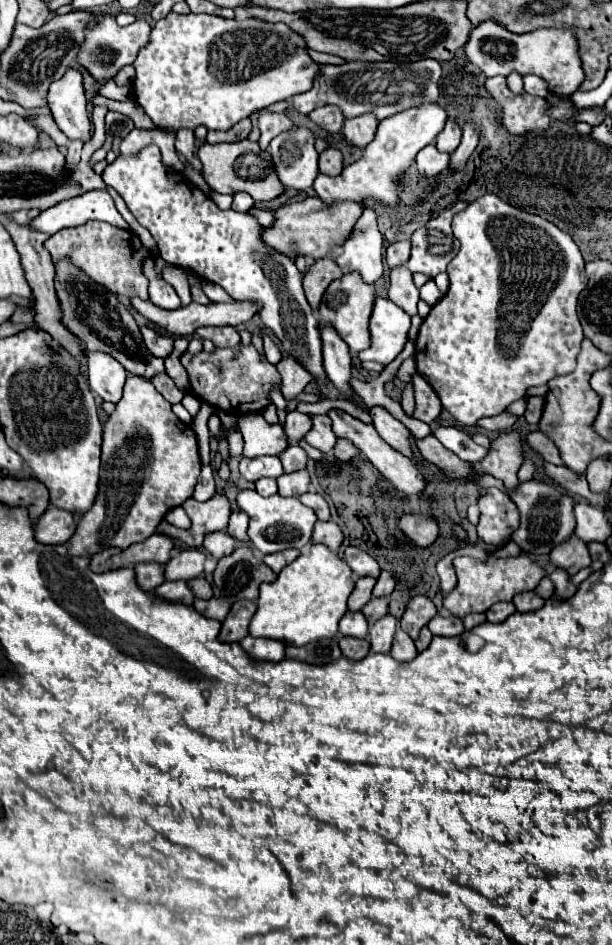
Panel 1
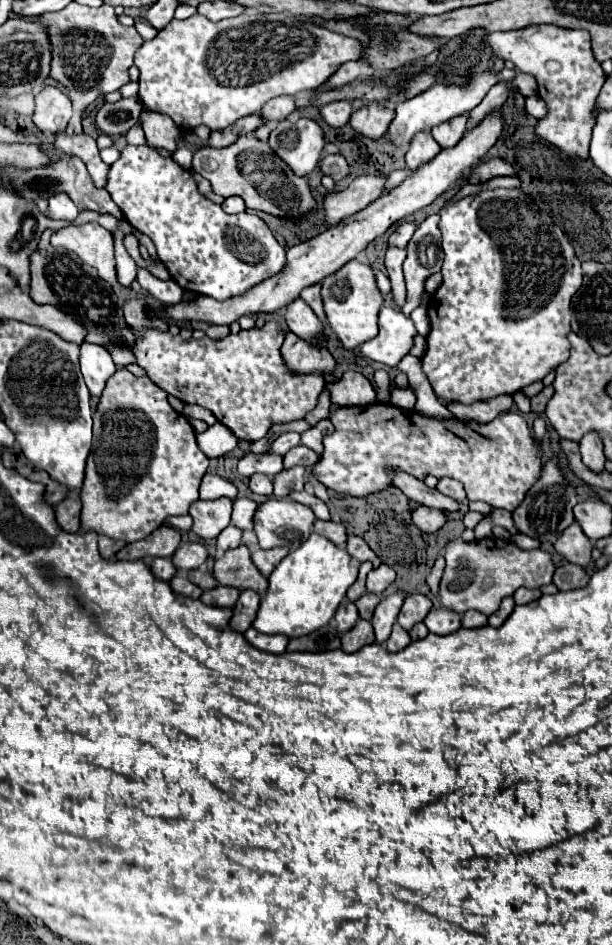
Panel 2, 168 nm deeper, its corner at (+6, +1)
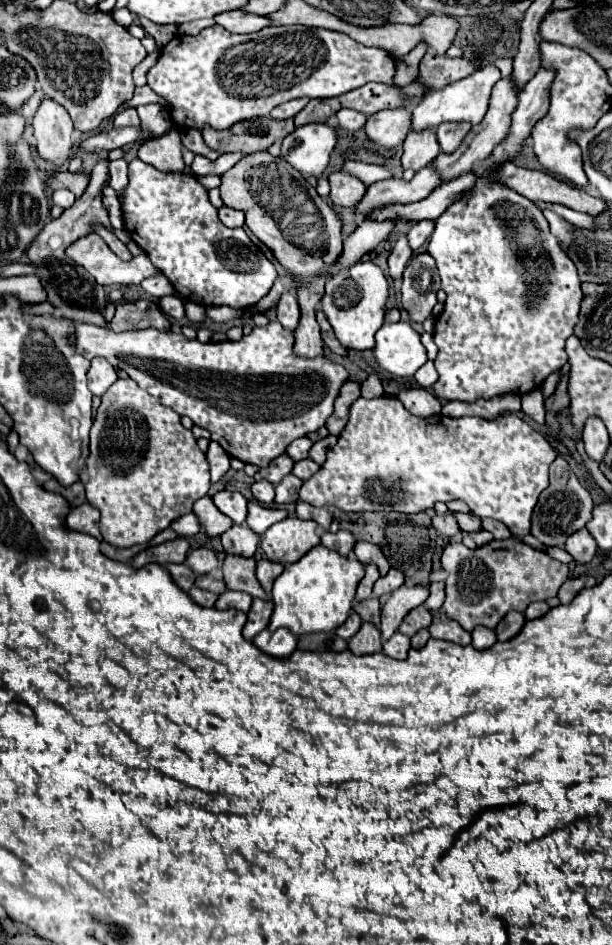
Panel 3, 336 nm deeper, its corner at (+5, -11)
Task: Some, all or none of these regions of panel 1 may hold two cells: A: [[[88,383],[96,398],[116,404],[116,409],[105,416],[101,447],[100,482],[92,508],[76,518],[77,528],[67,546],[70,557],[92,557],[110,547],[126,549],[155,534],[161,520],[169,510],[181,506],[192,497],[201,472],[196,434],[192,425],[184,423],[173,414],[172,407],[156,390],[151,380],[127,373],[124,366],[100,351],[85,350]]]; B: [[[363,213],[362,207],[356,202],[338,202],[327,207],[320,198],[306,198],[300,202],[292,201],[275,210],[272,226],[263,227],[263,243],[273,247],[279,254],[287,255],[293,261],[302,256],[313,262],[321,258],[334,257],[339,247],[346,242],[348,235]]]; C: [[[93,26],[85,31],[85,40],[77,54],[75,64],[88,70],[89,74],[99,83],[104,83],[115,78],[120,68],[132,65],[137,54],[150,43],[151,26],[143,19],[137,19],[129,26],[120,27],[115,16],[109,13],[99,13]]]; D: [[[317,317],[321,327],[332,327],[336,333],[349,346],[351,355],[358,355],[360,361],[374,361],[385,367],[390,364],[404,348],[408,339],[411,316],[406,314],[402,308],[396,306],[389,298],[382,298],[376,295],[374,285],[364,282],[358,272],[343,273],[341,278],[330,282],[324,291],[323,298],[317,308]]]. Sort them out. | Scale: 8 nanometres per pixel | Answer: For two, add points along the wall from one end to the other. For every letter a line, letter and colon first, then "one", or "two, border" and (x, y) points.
A: two, border (128, 374), (120, 398), (116, 403)
B: one
C: one
D: two, border (376, 295), (368, 321), (369, 345), (357, 354)

